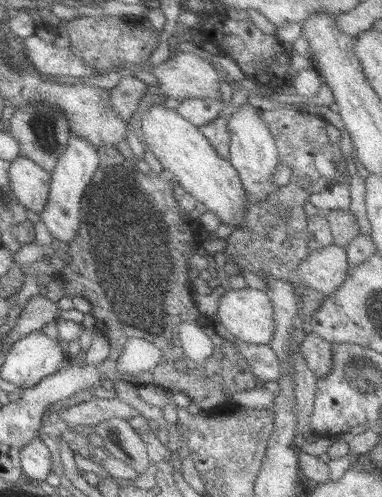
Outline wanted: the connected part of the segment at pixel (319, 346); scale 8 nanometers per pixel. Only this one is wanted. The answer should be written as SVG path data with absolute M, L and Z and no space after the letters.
M308 332L299 346L300 353L307 363L306 367L319 379L332 370L332 345L333 343L326 342L323 338Z

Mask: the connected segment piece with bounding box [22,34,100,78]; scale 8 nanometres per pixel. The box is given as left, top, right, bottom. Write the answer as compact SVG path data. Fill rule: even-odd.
M37 35L22 38L28 60L42 76L94 78L100 74L78 58L69 47L62 48L41 40Z

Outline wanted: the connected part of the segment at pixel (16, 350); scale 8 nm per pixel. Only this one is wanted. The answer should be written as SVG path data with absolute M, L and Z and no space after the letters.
M41 330L32 331L28 336L14 342L10 351L4 355L1 379L21 389L32 388L43 378L54 374L66 361L66 352L60 342L52 340Z

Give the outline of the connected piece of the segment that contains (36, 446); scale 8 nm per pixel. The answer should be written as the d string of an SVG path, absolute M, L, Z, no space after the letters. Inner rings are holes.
M36 436L20 451L21 469L24 477L30 477L35 481L46 480L52 470L52 461L49 448Z

